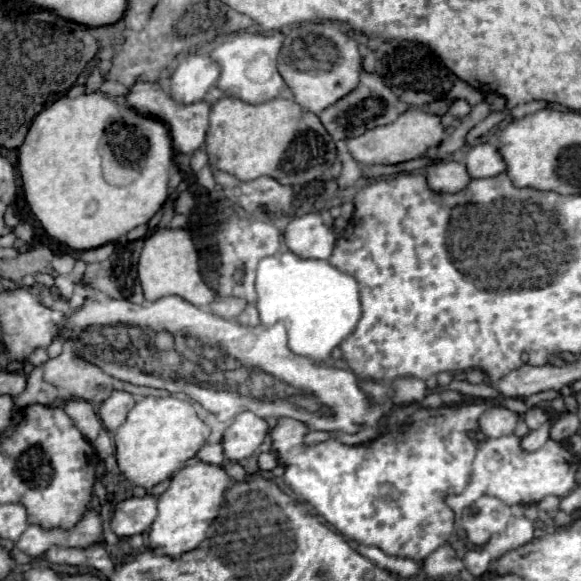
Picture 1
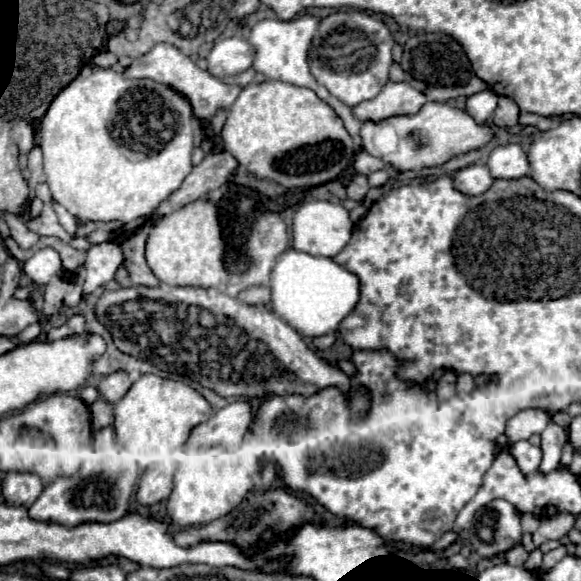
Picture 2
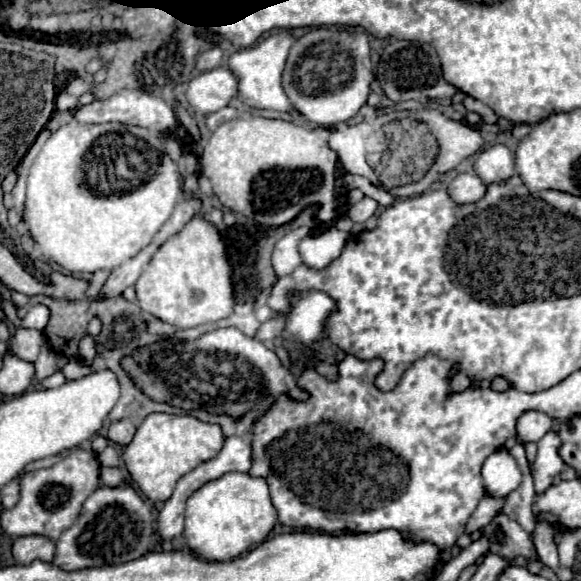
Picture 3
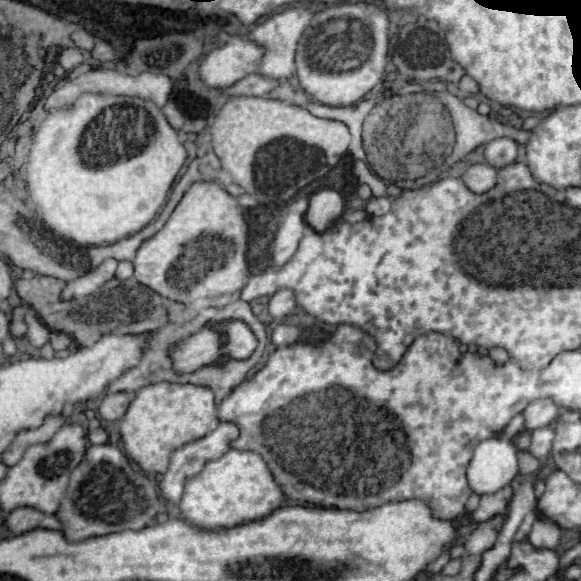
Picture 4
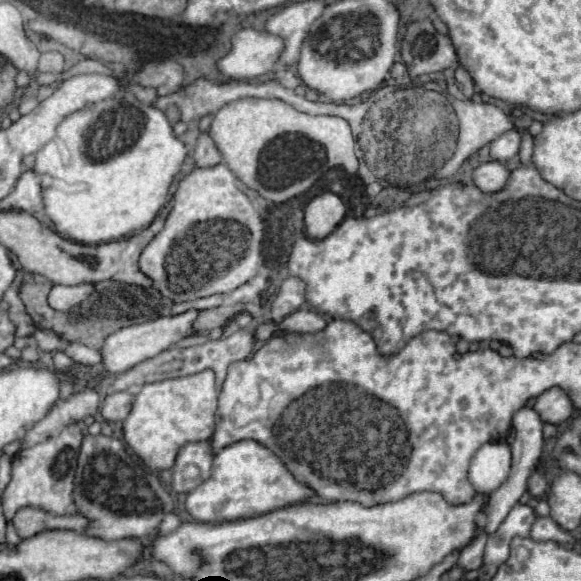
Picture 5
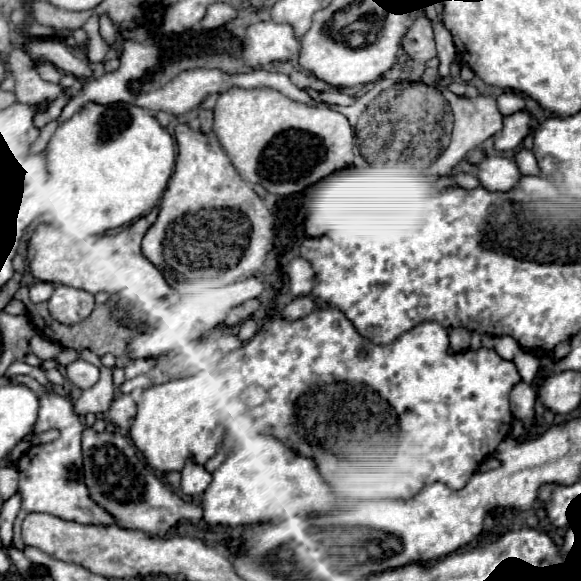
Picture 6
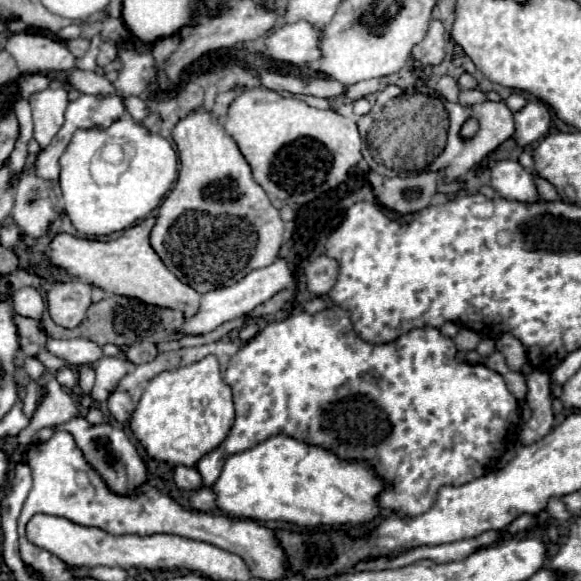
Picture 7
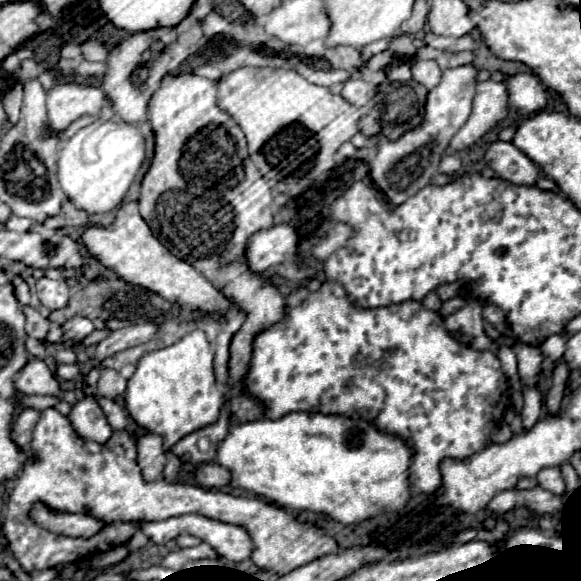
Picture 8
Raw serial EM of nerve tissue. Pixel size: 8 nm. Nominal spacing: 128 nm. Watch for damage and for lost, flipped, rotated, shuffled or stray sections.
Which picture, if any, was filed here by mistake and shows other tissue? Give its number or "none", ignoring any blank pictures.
none

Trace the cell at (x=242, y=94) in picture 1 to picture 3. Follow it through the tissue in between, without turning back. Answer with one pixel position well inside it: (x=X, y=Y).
(x=259, y=69)

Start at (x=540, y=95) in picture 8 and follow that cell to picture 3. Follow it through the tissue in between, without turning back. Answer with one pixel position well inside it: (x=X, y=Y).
(x=496, y=164)

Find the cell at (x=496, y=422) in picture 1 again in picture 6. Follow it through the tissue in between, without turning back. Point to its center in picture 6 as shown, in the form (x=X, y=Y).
(x=562, y=393)

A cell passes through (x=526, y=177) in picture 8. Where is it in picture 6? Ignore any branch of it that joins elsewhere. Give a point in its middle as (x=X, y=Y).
(x=496, y=174)

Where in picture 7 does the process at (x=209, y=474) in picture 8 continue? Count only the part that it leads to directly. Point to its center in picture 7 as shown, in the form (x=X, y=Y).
(x=204, y=500)

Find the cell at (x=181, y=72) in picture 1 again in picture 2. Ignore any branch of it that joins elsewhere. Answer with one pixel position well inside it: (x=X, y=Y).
(x=233, y=56)

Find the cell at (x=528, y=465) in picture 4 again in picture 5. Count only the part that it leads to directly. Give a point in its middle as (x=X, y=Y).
(x=538, y=486)

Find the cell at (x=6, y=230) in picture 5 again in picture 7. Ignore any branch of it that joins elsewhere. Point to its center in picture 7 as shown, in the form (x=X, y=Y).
(x=129, y=267)

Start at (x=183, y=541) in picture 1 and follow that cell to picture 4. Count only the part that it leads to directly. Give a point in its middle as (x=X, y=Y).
(x=239, y=488)

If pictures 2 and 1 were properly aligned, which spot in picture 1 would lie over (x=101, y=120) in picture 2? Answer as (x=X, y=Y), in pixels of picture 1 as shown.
(x=82, y=143)

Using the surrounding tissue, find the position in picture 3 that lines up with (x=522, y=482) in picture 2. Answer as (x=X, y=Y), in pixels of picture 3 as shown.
(x=522, y=487)

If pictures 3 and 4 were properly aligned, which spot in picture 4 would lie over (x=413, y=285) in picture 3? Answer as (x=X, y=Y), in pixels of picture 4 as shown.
(x=412, y=271)

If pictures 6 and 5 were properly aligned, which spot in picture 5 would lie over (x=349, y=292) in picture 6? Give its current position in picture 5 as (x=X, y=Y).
(x=353, y=297)

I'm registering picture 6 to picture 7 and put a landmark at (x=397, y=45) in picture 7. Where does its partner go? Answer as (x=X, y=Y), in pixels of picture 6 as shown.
(x=393, y=40)

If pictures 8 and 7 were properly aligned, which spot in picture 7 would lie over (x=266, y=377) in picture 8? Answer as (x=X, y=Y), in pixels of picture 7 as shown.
(x=279, y=399)

